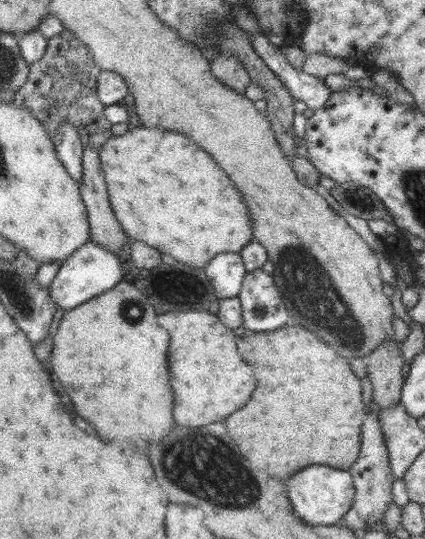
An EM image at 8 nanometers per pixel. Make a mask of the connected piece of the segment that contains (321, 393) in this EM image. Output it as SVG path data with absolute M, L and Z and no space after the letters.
M290 322L287 325L276 329L275 331L255 331L251 333L247 330L245 337L241 337L237 341L237 347L239 347L239 355L253 367L255 371L255 377L257 377L257 387L255 387L255 417L253 417L253 399L247 401L245 407L237 409L233 415L229 415L225 419L225 427L229 429L229 435L231 439L239 445L239 451L253 463L253 467L277 477L277 479L289 479L293 477L297 471L301 471L301 467L309 467L313 463L325 463L331 467L337 468L341 471L348 472L350 467L355 463L360 452L361 437L359 437L361 424L363 423L363 413L365 413L365 405L363 405L363 395L361 395L361 381L359 377L355 377L355 373L349 369L349 363L345 357L339 357L333 347L329 347L325 341L321 341L315 333L299 327L299 323Z

